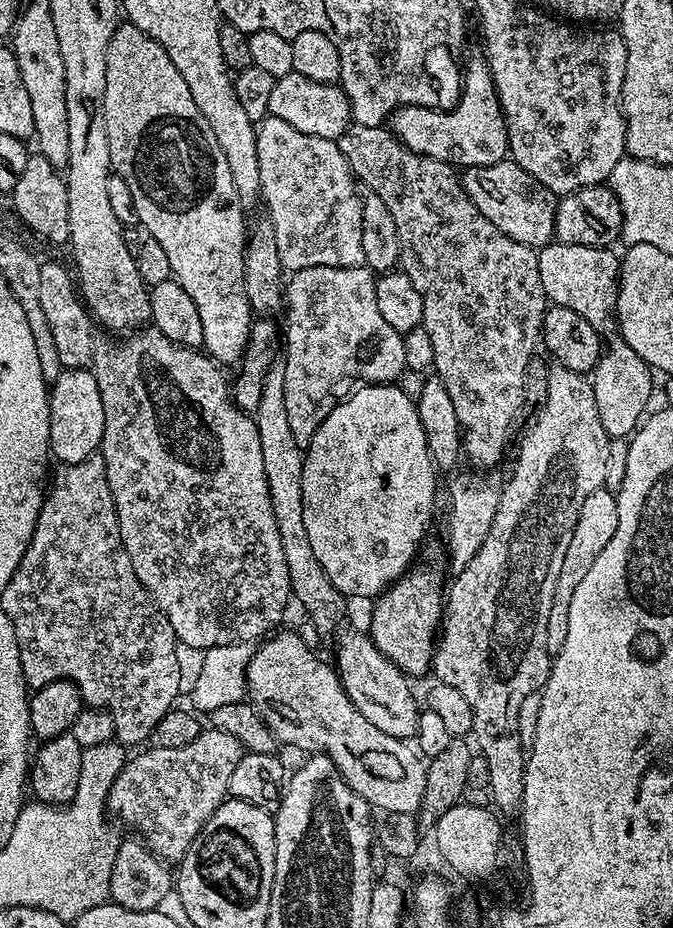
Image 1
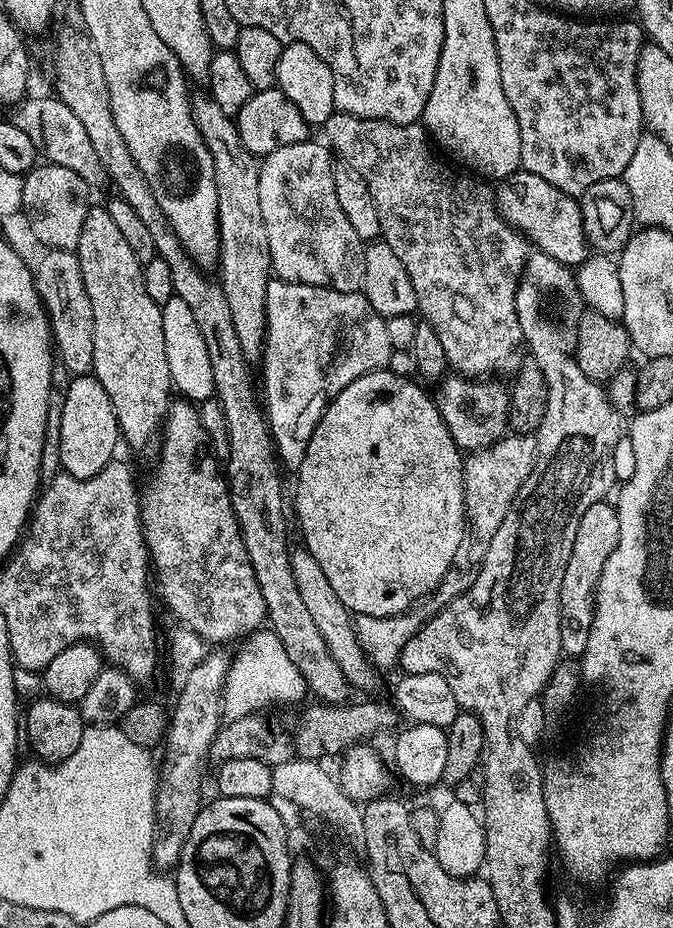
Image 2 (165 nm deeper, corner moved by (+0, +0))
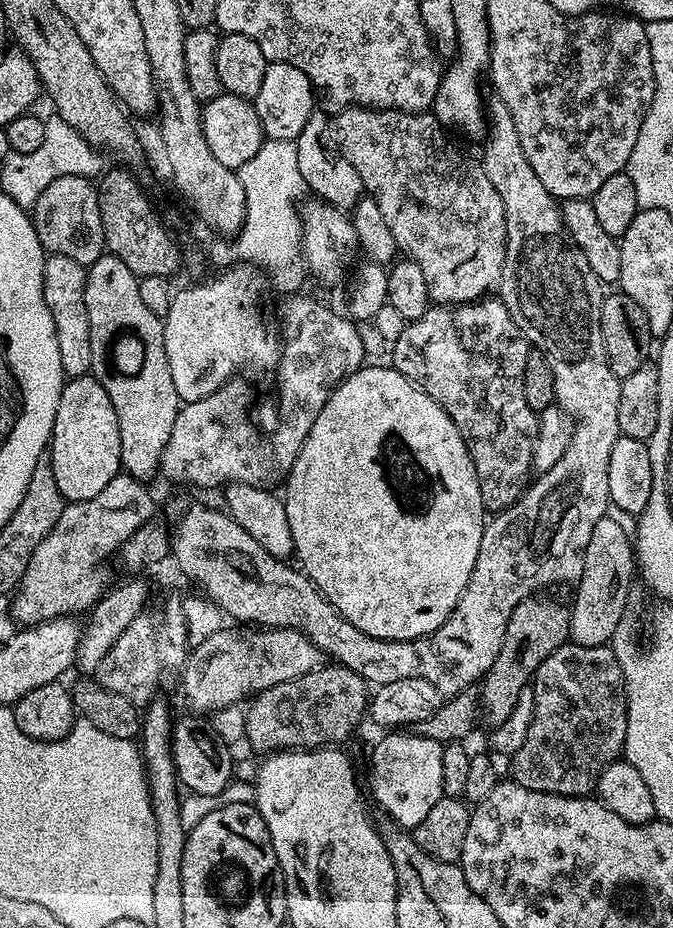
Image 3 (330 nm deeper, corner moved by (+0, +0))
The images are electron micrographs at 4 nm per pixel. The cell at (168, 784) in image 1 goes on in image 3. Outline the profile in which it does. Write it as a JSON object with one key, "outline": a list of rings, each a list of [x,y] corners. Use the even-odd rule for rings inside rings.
{"outline":[[[325,666],[262,690],[251,697],[248,705],[244,732],[248,735],[249,746],[256,752],[275,754],[285,750],[340,746],[369,711],[370,685],[354,674],[354,670]]]}

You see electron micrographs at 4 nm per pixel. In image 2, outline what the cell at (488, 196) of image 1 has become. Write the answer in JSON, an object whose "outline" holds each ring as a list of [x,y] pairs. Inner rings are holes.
{"outline":[[[521,170],[499,181],[494,199],[502,219],[527,237],[539,251],[550,254],[550,258],[569,266],[579,266],[588,259],[590,245],[582,226],[577,197],[568,196],[558,190],[558,186],[550,186],[550,182],[546,182],[546,178],[538,178],[538,174]]]}

